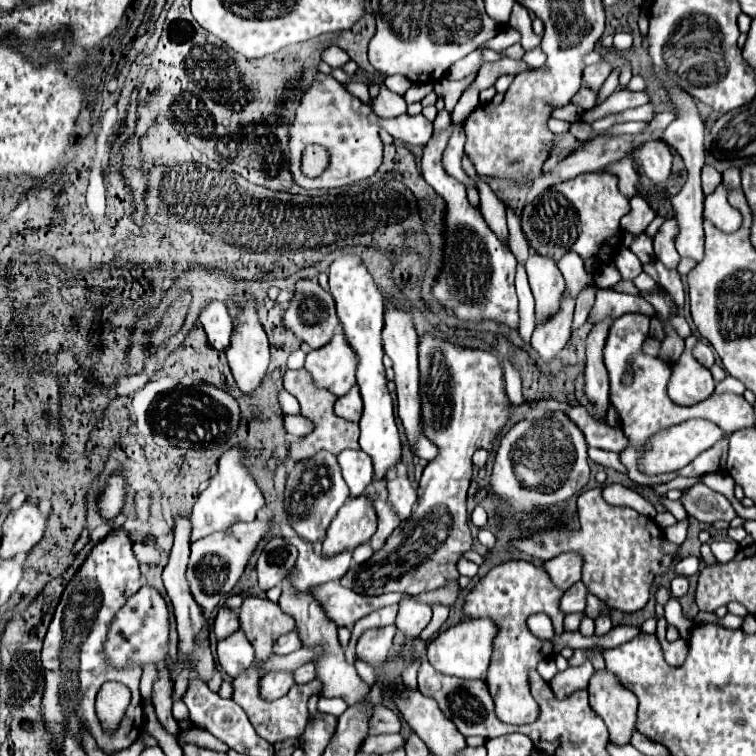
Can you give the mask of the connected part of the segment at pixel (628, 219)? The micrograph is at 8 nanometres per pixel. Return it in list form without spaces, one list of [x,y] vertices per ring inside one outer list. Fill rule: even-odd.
[[[633,196],[631,198],[631,212],[621,218],[621,228],[625,232],[639,234],[649,226],[649,222],[653,218],[655,218],[655,210],[651,210],[651,206],[641,196]]]

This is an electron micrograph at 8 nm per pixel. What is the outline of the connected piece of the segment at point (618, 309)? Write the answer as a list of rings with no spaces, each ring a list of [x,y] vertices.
[[[597,288],[597,294],[595,294],[595,306],[591,308],[591,314],[589,314],[589,324],[599,324],[601,320],[605,318],[619,318],[627,312],[641,312],[645,316],[653,316],[655,310],[653,306],[641,298],[641,296],[631,296],[631,294],[623,294],[623,292],[615,292],[615,290],[603,290],[603,288]]]

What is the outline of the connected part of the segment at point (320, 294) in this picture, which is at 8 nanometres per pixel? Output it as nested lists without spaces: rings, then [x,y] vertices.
[[[315,280],[297,282],[295,298],[283,316],[287,328],[311,348],[325,346],[339,326],[335,302]]]

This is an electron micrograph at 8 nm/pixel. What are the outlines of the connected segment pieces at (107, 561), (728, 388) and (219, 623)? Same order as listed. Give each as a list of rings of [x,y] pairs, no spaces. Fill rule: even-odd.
[[[113,532],[105,540],[101,540],[91,554],[87,556],[81,570],[67,584],[61,602],[55,610],[55,616],[49,624],[41,662],[45,672],[45,690],[43,690],[43,708],[41,714],[45,718],[45,730],[51,734],[51,744],[61,746],[65,736],[71,734],[79,744],[83,742],[83,732],[91,734],[97,746],[103,752],[113,754],[111,748],[129,748],[135,738],[143,730],[143,700],[139,694],[139,678],[141,670],[133,668],[131,672],[115,672],[107,668],[103,660],[103,640],[107,636],[107,628],[115,616],[115,612],[133,596],[139,588],[139,564],[131,550],[131,540],[125,532]],[[117,680],[131,690],[131,704],[121,720],[119,730],[113,736],[103,734],[99,726],[99,718],[95,714],[95,696],[103,682]]]
[[[727,376],[723,382],[719,382],[715,386],[713,394],[723,394],[723,392],[745,392],[745,386],[739,380],[735,380],[733,376]]]
[[[223,606],[213,622],[213,632],[217,636],[217,640],[227,638],[231,632],[235,632],[239,628],[239,614],[227,606]]]

